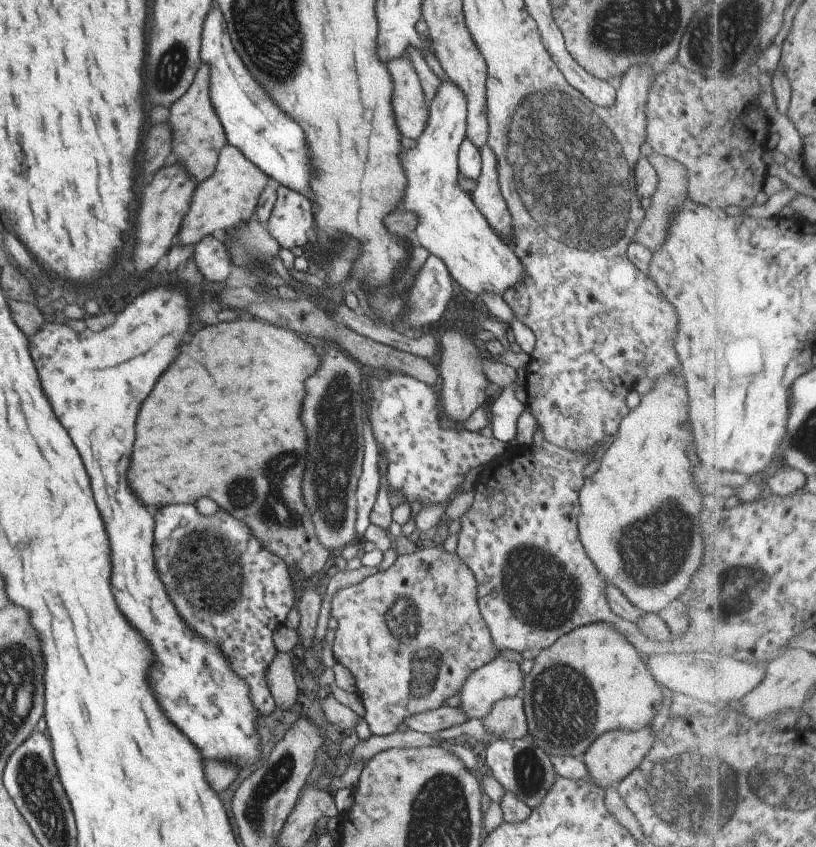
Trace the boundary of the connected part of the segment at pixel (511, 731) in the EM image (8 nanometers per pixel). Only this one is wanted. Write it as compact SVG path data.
M521 695L493 703L491 710L481 718L481 723L495 735L491 740L521 739L527 733Z

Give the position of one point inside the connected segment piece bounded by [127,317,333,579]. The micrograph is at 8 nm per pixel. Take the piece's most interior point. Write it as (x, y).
(196, 435)

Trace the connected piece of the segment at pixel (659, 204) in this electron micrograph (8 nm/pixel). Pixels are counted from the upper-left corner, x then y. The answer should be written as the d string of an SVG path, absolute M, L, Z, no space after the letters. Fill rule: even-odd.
M650 154L649 164L653 167L658 181L656 189L651 195L649 207L644 210L643 222L637 226L635 234L632 236L633 242L648 248L650 252L657 250L666 239L667 228L674 217L676 209L688 198L688 180L684 166L674 158L666 156L655 156Z

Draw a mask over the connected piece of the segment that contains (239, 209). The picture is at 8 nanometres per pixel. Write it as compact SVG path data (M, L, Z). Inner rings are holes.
M223 145L222 149L219 151L213 174L195 185L190 205L183 217L177 234L172 240L172 246L196 245L202 238L216 236L227 229L241 227L254 214L257 198L259 198L259 194L261 194L265 185L269 184L268 180L268 176L264 175L255 164L248 161L247 158L243 156L243 153L240 153L239 149L236 149L233 145Z

